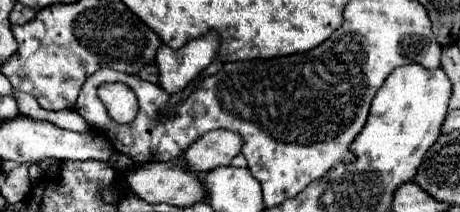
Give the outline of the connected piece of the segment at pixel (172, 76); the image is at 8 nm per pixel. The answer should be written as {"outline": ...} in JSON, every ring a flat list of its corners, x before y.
{"outline":[[208,32,202,38,190,40,180,50,172,50,162,44,156,52,156,66,160,86,168,94,182,92,214,58,220,40,216,32]]}

